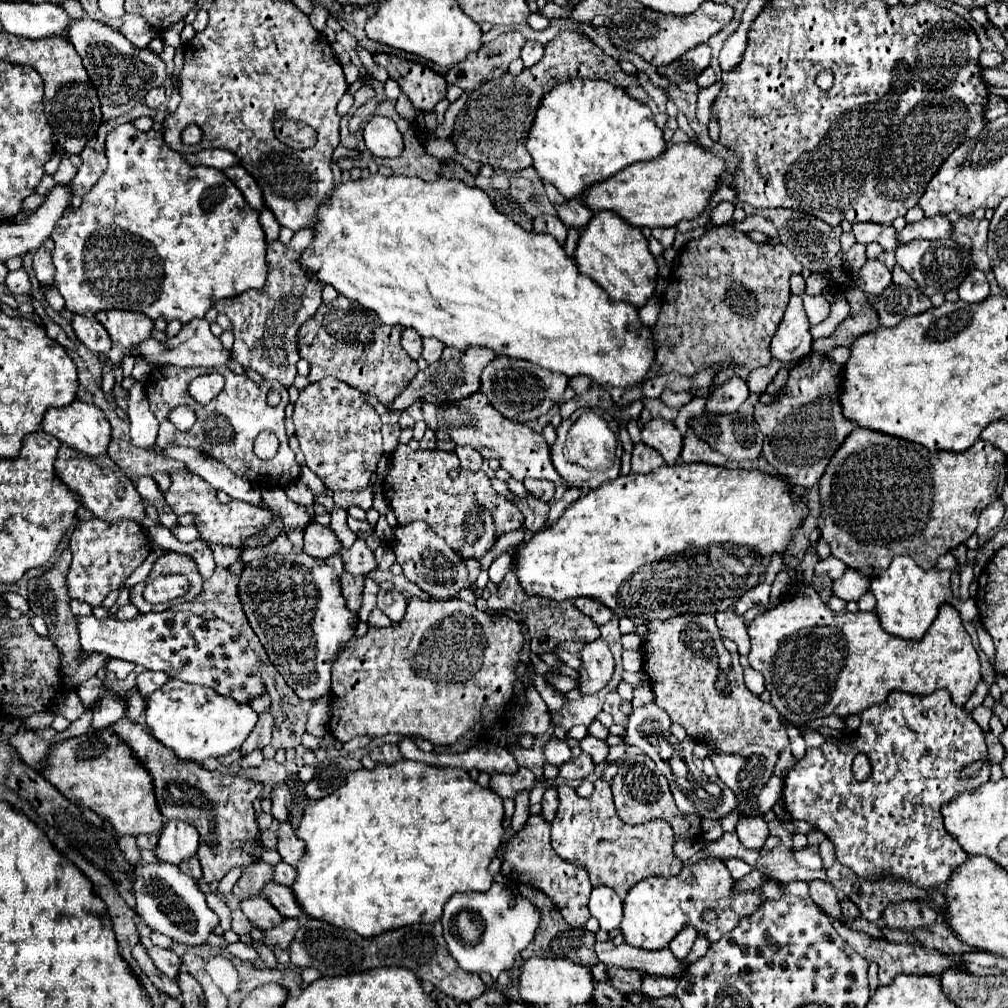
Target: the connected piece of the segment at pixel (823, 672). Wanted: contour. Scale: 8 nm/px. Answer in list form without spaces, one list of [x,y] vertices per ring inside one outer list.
[[[800,585],[776,607],[758,613],[748,625],[748,631],[752,641],[752,649],[748,655],[750,665],[764,675],[766,689],[772,693],[772,705],[784,719],[794,725],[802,725],[806,721],[820,719],[832,713],[838,717],[858,715],[866,707],[886,701],[888,693],[894,689],[914,695],[928,695],[940,687],[950,691],[954,703],[964,705],[974,693],[976,685],[982,681],[978,653],[974,651],[970,635],[962,625],[958,609],[948,603],[940,607],[936,621],[930,625],[920,641],[906,641],[902,637],[886,633],[874,611],[834,613],[826,607],[812,585]]]

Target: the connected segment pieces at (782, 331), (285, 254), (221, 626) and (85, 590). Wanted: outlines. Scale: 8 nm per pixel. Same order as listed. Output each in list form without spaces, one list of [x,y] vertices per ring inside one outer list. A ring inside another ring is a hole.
[[[792,295],[784,319],[770,341],[770,353],[774,359],[782,363],[792,363],[810,353],[810,345],[812,345],[812,335],[806,313],[802,309],[802,297]]]
[[[310,229],[298,231],[294,239],[284,245],[278,239],[268,245],[268,279],[260,291],[246,291],[232,299],[222,299],[214,303],[218,313],[224,313],[232,321],[234,333],[234,361],[244,369],[254,369],[266,381],[278,381],[284,387],[290,387],[296,377],[296,363],[300,359],[298,351],[298,331],[304,321],[308,321],[316,309],[322,305],[324,283],[314,279],[308,269],[300,265],[302,251],[306,249],[304,241],[314,239]]]
[[[150,611],[146,615],[138,615],[132,621],[116,621],[114,617],[106,619],[96,619],[94,615],[88,617],[74,617],[76,619],[76,629],[80,633],[80,645],[88,653],[104,653],[110,657],[126,659],[138,665],[144,665],[146,669],[154,671],[166,671],[170,677],[186,681],[186,683],[200,683],[200,685],[210,685],[218,693],[226,697],[234,697],[236,701],[250,701],[250,697],[262,693],[262,677],[258,673],[258,657],[250,649],[248,639],[240,635],[236,629],[232,629],[226,621],[222,619],[204,619],[194,613],[186,611]]]
[[[102,519],[80,521],[72,533],[70,545],[72,565],[68,571],[68,593],[72,599],[86,601],[92,607],[102,605],[110,591],[122,589],[132,571],[150,553],[150,541],[136,521],[120,521],[118,525]]]

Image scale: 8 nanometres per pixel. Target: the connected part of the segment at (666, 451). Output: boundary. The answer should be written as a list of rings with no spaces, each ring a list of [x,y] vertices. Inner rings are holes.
[[[654,417],[652,421],[644,423],[642,441],[648,447],[654,447],[656,451],[660,451],[660,455],[664,457],[664,461],[668,465],[674,465],[680,457],[682,435],[672,421],[666,421],[662,417]]]

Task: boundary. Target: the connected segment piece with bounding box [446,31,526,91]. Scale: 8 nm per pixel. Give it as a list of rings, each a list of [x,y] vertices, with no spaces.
[[[518,31],[502,33],[494,41],[486,43],[478,53],[470,53],[466,61],[450,67],[446,81],[462,87],[464,91],[474,91],[482,83],[504,75],[508,65],[520,57],[524,43],[526,39]]]

